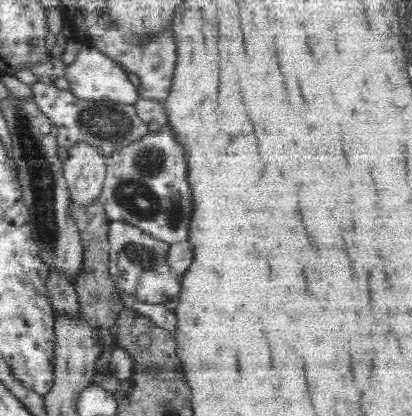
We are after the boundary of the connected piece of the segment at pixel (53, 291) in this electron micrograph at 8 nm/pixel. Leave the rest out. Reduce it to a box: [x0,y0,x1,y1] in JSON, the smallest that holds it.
[44,270,80,318]

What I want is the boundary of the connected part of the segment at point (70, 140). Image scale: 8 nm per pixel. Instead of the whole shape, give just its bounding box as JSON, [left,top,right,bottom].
[29,82,148,158]

